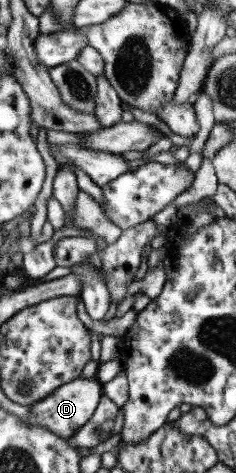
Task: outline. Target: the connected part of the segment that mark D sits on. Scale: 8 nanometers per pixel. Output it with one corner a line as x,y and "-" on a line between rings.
81,375
64,383
54,389
47,397
39,399
37,403
29,405
29,416
25,417
25,422
30,427
43,427
58,437
69,439
76,433
83,423
92,416
96,405
100,402
102,395
102,383
97,378
84,378

